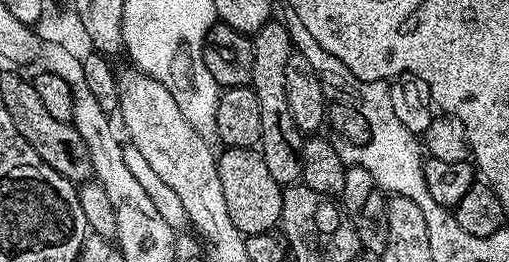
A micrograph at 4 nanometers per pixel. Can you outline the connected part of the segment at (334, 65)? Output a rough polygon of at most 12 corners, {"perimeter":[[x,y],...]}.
{"perimeter":[[294,34],[324,86],[368,119],[368,143],[340,144],[386,194],[417,203],[418,138],[392,108],[390,82],[356,79],[310,35]]}

